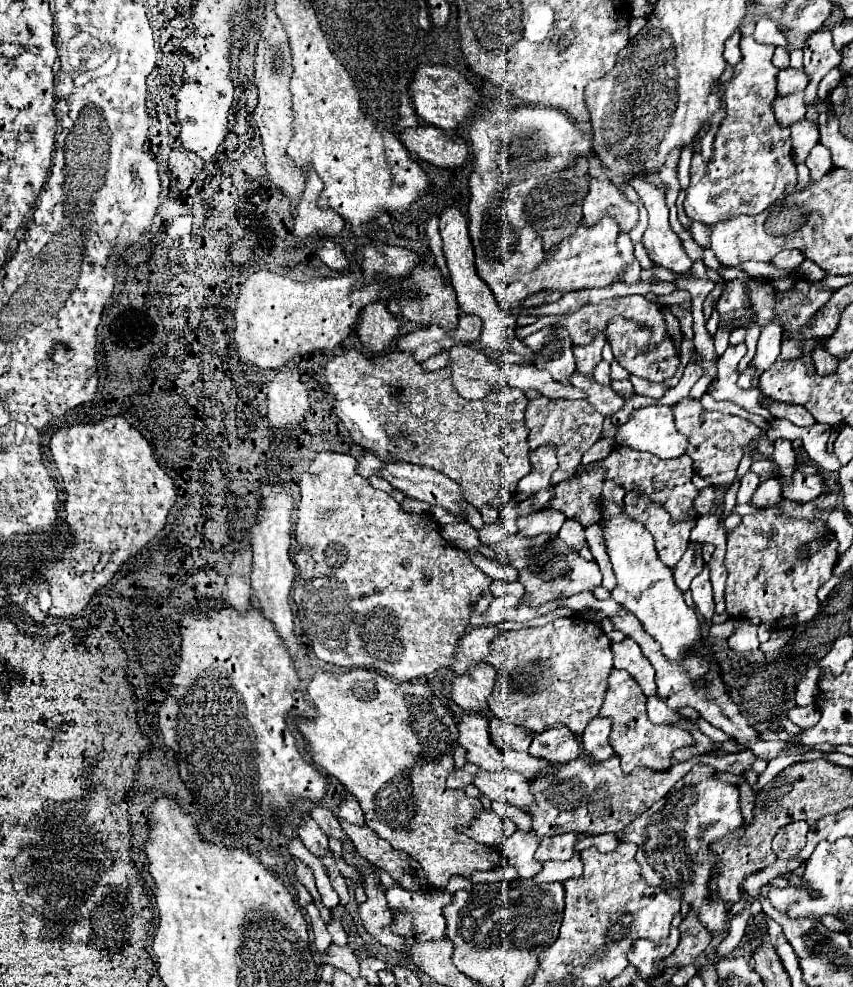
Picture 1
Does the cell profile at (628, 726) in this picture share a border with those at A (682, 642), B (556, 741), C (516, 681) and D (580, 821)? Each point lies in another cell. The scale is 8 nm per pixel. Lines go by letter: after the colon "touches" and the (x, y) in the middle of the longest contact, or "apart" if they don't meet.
A: apart
B: apart
C: touches (606, 690)
D: touches (639, 765)

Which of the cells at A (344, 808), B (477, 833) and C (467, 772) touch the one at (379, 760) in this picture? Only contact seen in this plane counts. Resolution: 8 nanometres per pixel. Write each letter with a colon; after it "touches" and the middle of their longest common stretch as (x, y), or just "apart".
A: touches (358, 803)
B: touches (470, 836)
C: touches (446, 782)

